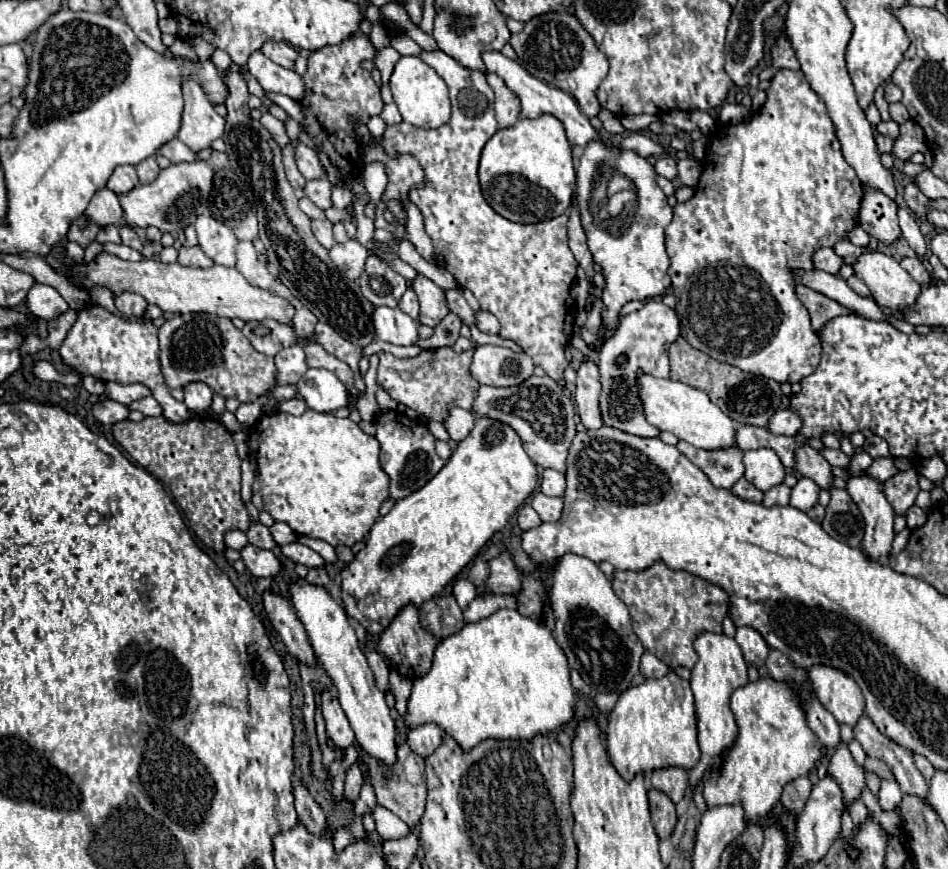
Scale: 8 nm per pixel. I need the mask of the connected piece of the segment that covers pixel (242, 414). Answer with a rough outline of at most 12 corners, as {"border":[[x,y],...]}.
{"border":[[265,396],[249,406],[239,406],[233,414],[245,424],[253,426],[261,416]]}

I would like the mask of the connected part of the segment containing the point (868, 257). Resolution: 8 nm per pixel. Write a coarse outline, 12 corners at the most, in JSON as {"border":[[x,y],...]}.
{"border":[[889,256],[853,268],[879,304],[913,310],[921,286]]}

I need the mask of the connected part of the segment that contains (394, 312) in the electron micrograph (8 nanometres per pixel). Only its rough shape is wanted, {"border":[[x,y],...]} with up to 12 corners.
{"border":[[377,306],[375,338],[389,344],[417,342],[417,322],[399,308]]}

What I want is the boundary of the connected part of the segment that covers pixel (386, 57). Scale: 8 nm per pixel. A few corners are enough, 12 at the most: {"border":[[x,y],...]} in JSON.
{"border":[[393,48],[377,52],[375,66],[383,84],[389,84],[391,72],[401,54]]}

